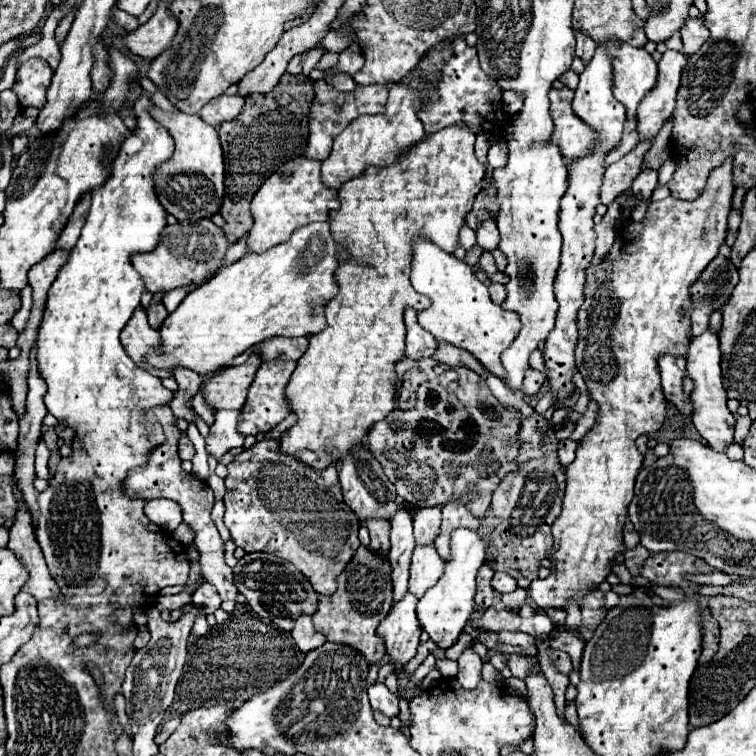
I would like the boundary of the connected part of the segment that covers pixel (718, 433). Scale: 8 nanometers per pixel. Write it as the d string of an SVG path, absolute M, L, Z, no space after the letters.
M703 332L701 336L693 338L689 344L689 356L687 356L687 372L695 380L695 390L691 394L695 412L693 412L693 424L697 432L707 440L707 444L715 452L725 452L727 446L731 446L733 432L735 432L735 418L727 408L727 394L721 380L721 352L719 352L719 338L713 332Z

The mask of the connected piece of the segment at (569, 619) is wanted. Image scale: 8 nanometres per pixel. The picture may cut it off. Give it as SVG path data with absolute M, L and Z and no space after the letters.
M571 602L565 609L567 613L565 625L570 629L576 629L581 625L582 615L579 606Z

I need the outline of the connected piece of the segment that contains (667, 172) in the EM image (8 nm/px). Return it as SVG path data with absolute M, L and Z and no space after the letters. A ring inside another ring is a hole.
M669 157L667 162L661 166L661 170L659 170L659 186L665 186L669 180L671 180L671 176L673 176L673 166L675 166L675 159Z

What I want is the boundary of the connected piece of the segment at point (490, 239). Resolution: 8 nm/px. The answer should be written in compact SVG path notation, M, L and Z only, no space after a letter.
M485 220L485 222L479 224L477 244L487 252L493 252L499 246L499 230L497 230L495 220Z

